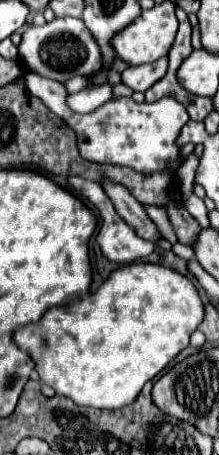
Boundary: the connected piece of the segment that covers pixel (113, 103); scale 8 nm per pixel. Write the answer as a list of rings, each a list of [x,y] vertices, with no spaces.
[[[27,72],[23,78],[27,90],[77,132],[79,150],[83,152],[83,158],[91,162],[123,164],[129,168],[139,168],[139,172],[157,172],[167,170],[165,162],[177,158],[181,152],[175,140],[181,128],[187,124],[189,114],[185,106],[175,100],[173,94],[163,96],[153,104],[149,102],[137,104],[133,98],[111,98],[107,104],[103,104],[91,114],[75,114],[65,104],[67,90],[63,88],[63,84],[47,80],[35,72]]]

